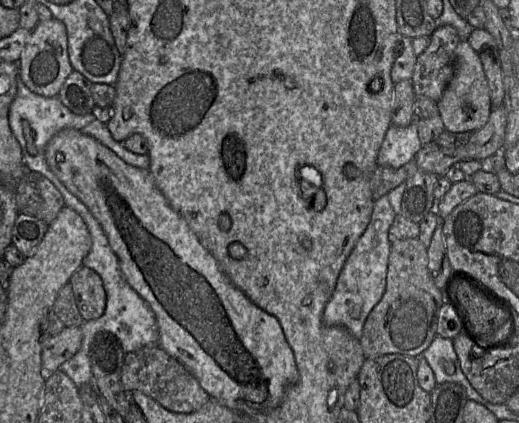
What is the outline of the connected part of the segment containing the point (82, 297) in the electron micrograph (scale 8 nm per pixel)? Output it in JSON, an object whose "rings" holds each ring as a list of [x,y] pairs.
{"rings":[[[82,265],[70,278],[77,308],[85,321],[101,317],[106,307],[106,292],[101,277]]]}

